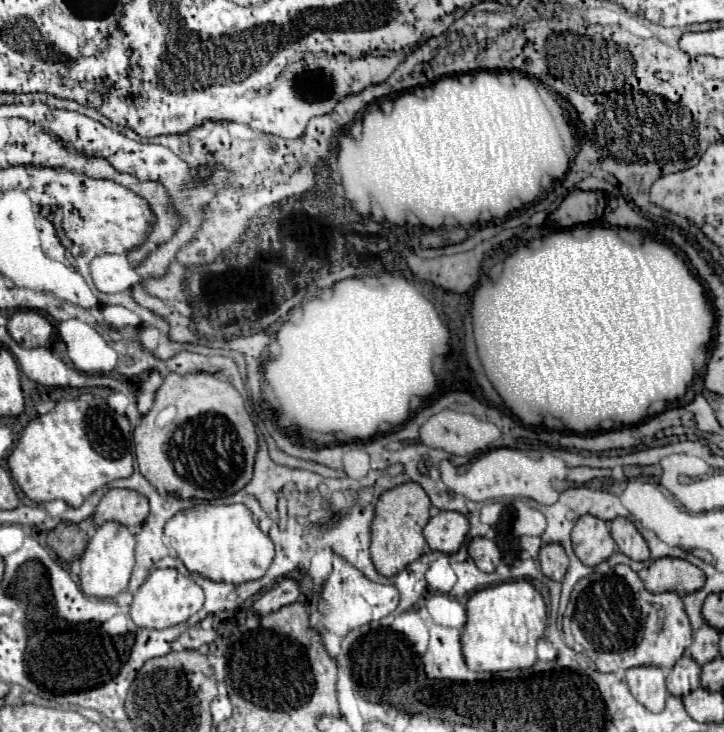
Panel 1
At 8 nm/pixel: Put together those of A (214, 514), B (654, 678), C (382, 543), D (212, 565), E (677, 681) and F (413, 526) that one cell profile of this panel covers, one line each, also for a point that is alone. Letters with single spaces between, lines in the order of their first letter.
A D
B
C F
E

